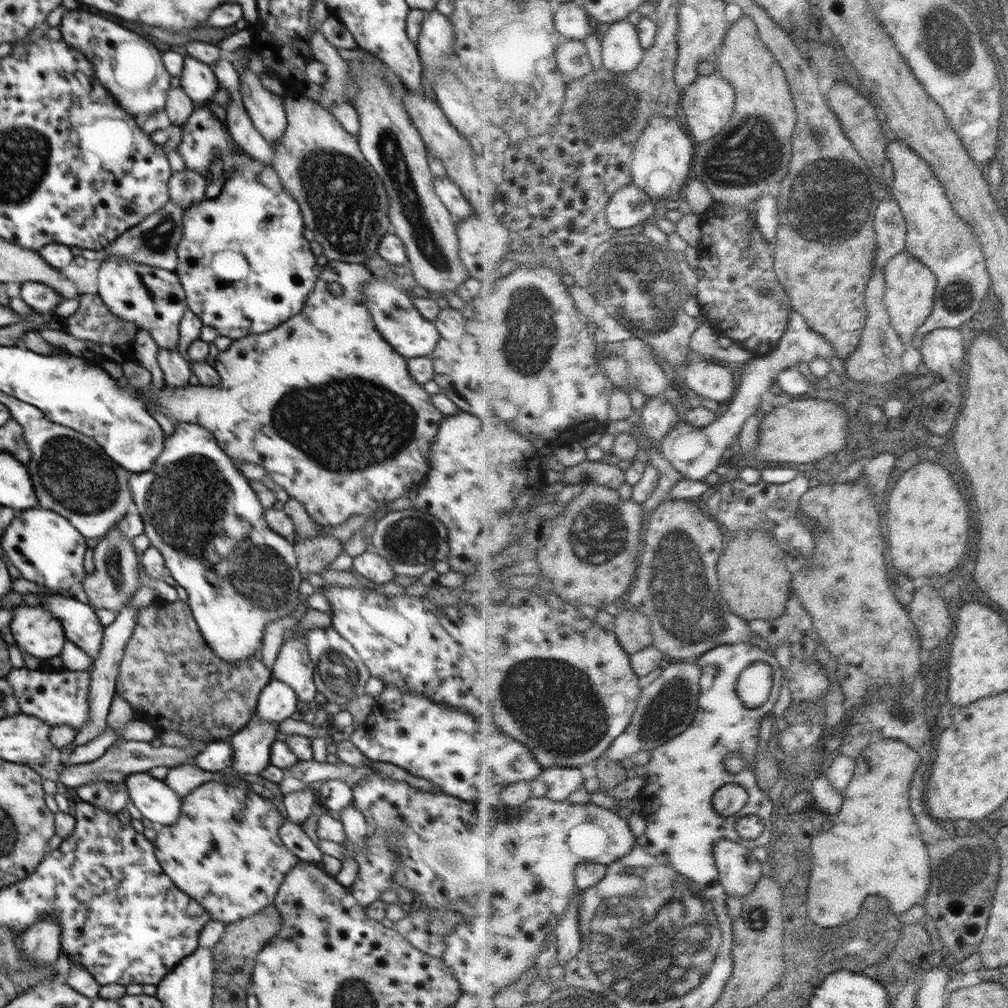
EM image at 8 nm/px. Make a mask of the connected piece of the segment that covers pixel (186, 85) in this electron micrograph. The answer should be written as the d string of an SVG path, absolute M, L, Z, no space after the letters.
M189 55L184 60L179 87L190 96L196 105L205 104L211 100L220 88L211 65Z

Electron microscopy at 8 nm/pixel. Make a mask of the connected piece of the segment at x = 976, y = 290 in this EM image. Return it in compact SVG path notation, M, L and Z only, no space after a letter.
M896 138L888 148L888 158L894 164L895 181L892 194L900 202L909 224L907 248L922 258L932 273L940 276L940 288L936 288L936 312L932 320L919 329L914 346L922 349L924 338L936 329L958 329L970 320L984 302L984 292L992 292L992 281L984 266L983 249L975 230L960 217L950 204L940 179L932 167L912 150L912 146Z

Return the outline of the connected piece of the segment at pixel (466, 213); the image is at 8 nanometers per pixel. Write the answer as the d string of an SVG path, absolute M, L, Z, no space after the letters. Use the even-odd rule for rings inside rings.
M448 176L432 177L436 196L440 198L442 204L450 211L450 214L456 219L466 219L466 217L475 216L475 209L460 190L460 187Z

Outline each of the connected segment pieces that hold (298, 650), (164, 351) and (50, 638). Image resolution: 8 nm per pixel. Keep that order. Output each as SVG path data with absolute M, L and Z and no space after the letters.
M305 633L284 636L278 656L273 666L273 678L288 684L300 701L314 704L316 685L314 684L314 661L306 647Z
M159 348L157 360L164 372L166 386L170 386L170 389L180 389L189 384L193 372L178 348Z
M42 605L12 607L11 632L20 650L41 660L59 656L67 640L62 623Z

